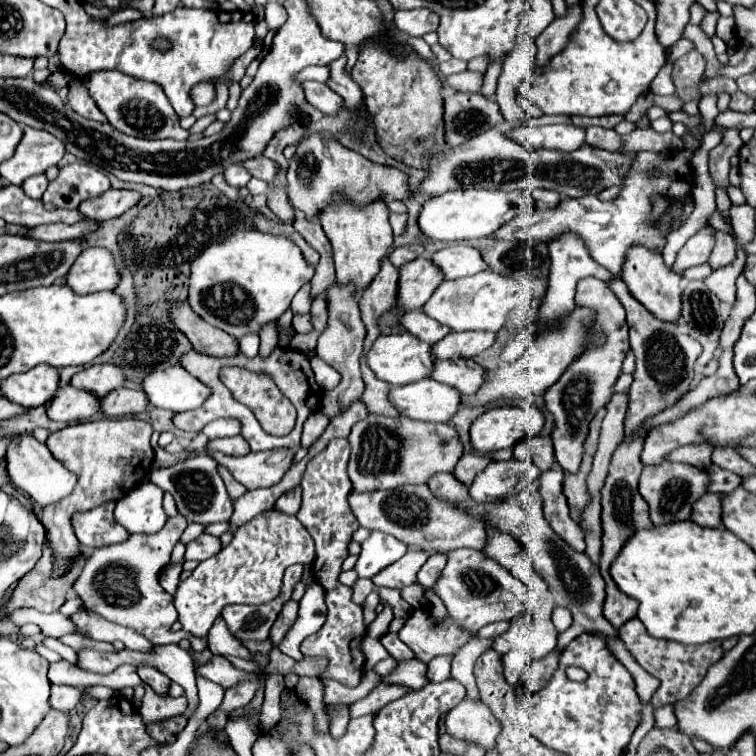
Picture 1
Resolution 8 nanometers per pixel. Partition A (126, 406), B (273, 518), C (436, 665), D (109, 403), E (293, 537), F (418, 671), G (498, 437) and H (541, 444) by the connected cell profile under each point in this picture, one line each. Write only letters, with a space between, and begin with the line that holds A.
A D
B E
C
F
G
H

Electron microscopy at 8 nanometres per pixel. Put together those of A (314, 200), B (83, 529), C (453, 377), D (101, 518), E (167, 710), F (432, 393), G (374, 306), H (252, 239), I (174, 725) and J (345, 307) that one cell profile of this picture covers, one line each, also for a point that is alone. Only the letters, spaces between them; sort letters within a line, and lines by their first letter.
A
B D
C
E
F
G
H
I
J

